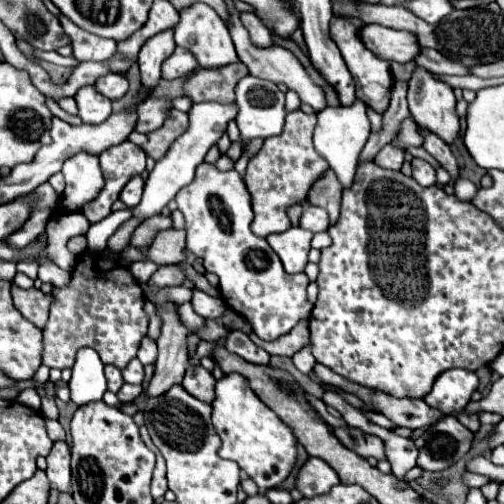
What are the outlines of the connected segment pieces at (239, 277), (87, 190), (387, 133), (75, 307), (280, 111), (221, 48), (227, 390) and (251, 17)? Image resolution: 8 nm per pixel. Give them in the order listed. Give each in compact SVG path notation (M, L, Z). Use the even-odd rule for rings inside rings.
M203 162L197 168L195 180L179 190L175 202L185 216L187 248L203 260L207 272L219 276L219 290L225 304L245 316L261 340L277 340L291 332L299 320L309 318L313 308L305 292L309 278L303 272L285 274L279 256L267 240L251 232L251 196L235 170L219 172L215 166ZM211 196L221 200L221 208L213 208Z
M87 152L71 156L63 164L63 176L65 176L65 190L61 196L63 212L81 212L85 204L93 202L99 196L105 184L99 168L99 158L89 156Z
M397 80L391 90L391 104L383 112L383 128L381 128L381 132L369 136L369 140L361 152L361 160L373 160L377 156L377 152L397 136L401 122L409 114L411 112L407 108L407 82Z
M85 250L77 256L77 264L71 270L69 284L63 286L63 288L53 286L53 290L51 290L53 292L53 304L51 304L49 320L43 328L43 336L45 336L43 364L45 366L59 368L59 370L71 368L77 350L85 348L85 346L97 350L103 364L111 364L119 370L123 370L137 356L141 340L147 334L149 316L143 310L145 294L143 294L139 282L133 278L129 266L131 266L131 260L127 260L123 256L109 258L103 252L93 252L93 250Z
M247 76L243 78L237 88L237 106L239 106L239 114L237 114L237 126L241 130L239 142L234 142L229 147L226 155L236 162L241 156L243 146L253 138L269 138L269 136L277 136L283 130L285 124L285 94L269 80L263 78L255 78L255 76Z
M193 4L185 8L185 12L181 12L181 20L175 26L175 44L181 48L189 48L189 52L193 52L201 68L221 68L221 66L239 62L227 24L207 4Z
M239 374L223 376L215 386L215 394L213 426L223 442L219 456L237 462L239 468L255 480L259 494L277 488L297 462L297 438L293 436L293 430L259 400L259 396L245 380L241 380Z
M243 12L243 14L241 14L241 22L243 22L243 26L249 30L251 40L253 40L257 46L271 46L271 44L273 44L271 30L265 26L265 22L263 22L257 14Z

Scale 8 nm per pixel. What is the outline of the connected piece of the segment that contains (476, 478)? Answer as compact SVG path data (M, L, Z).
M469 471L465 472L463 475L463 483L470 488L481 488L489 482L489 478Z

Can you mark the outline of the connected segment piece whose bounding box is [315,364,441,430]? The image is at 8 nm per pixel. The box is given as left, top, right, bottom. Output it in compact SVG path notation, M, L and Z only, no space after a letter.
M315 364L315 374L335 386L341 386L343 390L359 396L367 406L371 406L373 410L385 414L389 420L393 420L397 426L405 426L411 430L423 428L427 424L433 424L441 418L441 412L433 410L431 406L425 404L425 400L409 400L409 398L393 398L381 392L371 392L367 388L361 388L359 384L347 382L345 378L337 376L335 372L331 372L329 368L325 368L323 364Z

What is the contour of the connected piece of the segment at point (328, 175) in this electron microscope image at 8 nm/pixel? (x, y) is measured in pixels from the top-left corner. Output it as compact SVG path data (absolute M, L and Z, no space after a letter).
M327 170L309 190L309 196L307 196L307 204L313 204L313 206L319 206L319 208L325 208L331 216L331 222L335 222L339 218L339 204L341 204L341 192L343 192L343 186L341 182L337 180L335 172L333 170Z

